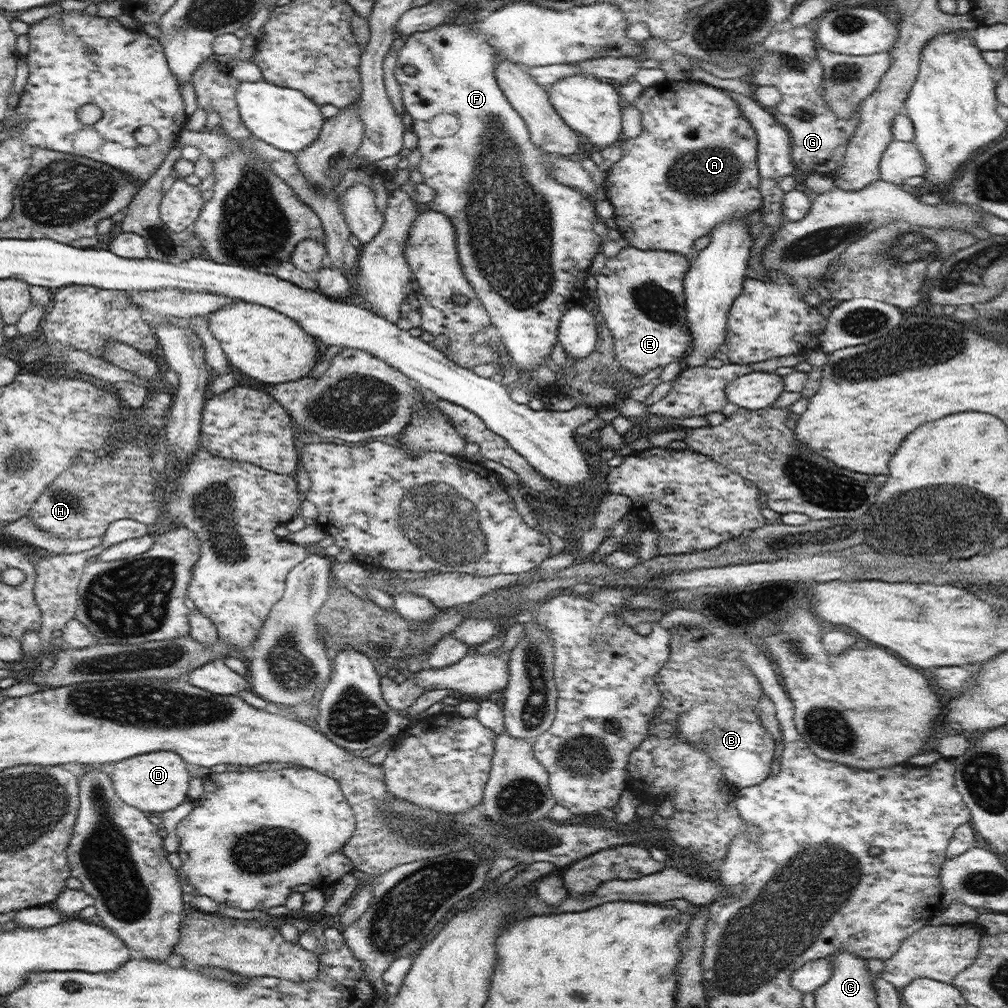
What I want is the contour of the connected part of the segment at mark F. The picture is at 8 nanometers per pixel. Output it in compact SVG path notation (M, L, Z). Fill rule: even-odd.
M512 2L508 6L502 6L491 15L474 25L459 25L456 23L442 24L426 30L424 32L415 32L410 34L404 47L399 52L395 80L402 90L402 101L406 113L412 118L412 132L418 137L418 146L420 150L421 161L418 171L424 177L424 183L436 191L436 198L425 205L432 211L438 211L448 216L452 221L454 231L456 231L456 249L462 271L472 285L474 292L488 311L488 317L492 322L496 337L504 344L505 350L511 357L511 365L518 367L521 374L532 374L538 366L544 364L552 352L552 346L557 343L557 332L560 320L564 313L574 306L581 306L588 292L585 288L586 277L589 276L590 263L594 255L601 252L602 238L593 230L593 222L600 220L597 217L595 202L588 196L582 194L578 189L558 183L551 175L547 174L548 164L546 164L546 155L548 152L540 150L538 146L532 144L529 128L520 114L508 103L502 89L497 85L496 68L501 60L508 62L517 62L522 66L548 66L550 64L577 64L584 60L593 60L594 58L613 58L635 57L643 49L643 43L628 38L628 20L626 14L608 2L596 2L590 6L572 6L566 10L550 10L544 6L532 4L532 2ZM411 66L416 70L414 74L406 74L404 68Z

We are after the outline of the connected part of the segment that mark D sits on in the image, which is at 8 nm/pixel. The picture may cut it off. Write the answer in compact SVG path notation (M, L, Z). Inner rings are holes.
M156 751L115 762L110 766L110 776L115 794L122 802L143 810L149 815L172 810L188 800L191 776L189 764L172 751Z

